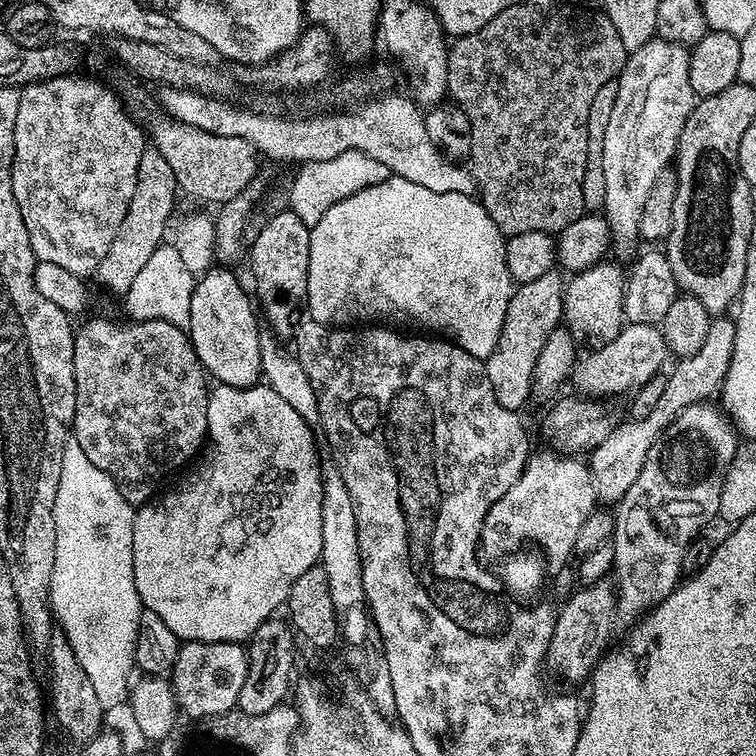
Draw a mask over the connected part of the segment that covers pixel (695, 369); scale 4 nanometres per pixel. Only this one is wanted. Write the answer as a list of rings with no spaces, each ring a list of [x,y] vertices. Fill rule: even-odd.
[[[732,318],[713,319],[710,334],[706,334],[706,342],[698,349],[698,354],[677,359],[676,369],[667,373],[665,390],[658,406],[641,420],[625,419],[617,424],[606,438],[590,453],[592,481],[596,491],[597,501],[615,505],[624,497],[626,490],[638,482],[638,474],[642,474],[642,466],[646,463],[646,454],[650,454],[650,446],[662,432],[668,429],[670,422],[682,414],[684,408],[689,408],[701,402],[708,402],[724,387],[724,379],[730,370],[730,358],[734,354],[734,338],[736,337],[736,321]]]

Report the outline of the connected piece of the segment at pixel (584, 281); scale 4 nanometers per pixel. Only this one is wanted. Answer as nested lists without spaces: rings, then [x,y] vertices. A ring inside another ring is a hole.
[[[610,260],[592,264],[567,279],[563,294],[562,322],[577,347],[586,346],[589,351],[596,351],[618,336],[625,323],[625,283],[623,267],[610,263]]]

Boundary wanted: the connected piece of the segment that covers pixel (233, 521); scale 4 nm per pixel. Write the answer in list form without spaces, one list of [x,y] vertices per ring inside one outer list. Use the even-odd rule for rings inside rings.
[[[257,382],[251,388],[235,388],[229,384],[217,383],[208,394],[208,435],[206,437],[206,453],[208,452],[208,468],[200,464],[177,488],[172,488],[164,497],[161,495],[155,502],[141,504],[135,509],[134,518],[134,586],[140,595],[140,603],[147,611],[158,614],[170,630],[182,642],[197,640],[198,642],[234,642],[239,644],[252,638],[252,631],[262,622],[277,615],[287,605],[292,583],[306,574],[310,566],[318,563],[322,554],[322,474],[320,466],[322,456],[316,453],[316,440],[312,437],[313,425],[307,424],[273,388],[267,383]]]

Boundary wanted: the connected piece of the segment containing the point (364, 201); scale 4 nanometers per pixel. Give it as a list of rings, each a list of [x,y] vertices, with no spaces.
[[[390,175],[387,180],[378,182],[376,185],[370,185],[368,188],[358,190],[357,193],[350,194],[345,200],[338,201],[336,204],[330,206],[323,214],[321,221],[311,227],[312,233],[310,234],[310,270],[308,271],[308,294],[306,297],[306,312],[307,315],[318,321],[320,324],[327,324],[329,326],[368,326],[373,322],[379,322],[384,326],[400,326],[396,324],[409,324],[409,329],[419,330],[424,334],[431,334],[436,338],[443,338],[451,340],[462,350],[466,350],[466,354],[470,354],[474,358],[487,361],[490,354],[494,354],[494,346],[498,346],[498,338],[502,334],[502,322],[506,322],[506,306],[510,306],[510,298],[514,291],[514,281],[510,270],[508,269],[508,259],[506,258],[506,250],[504,249],[506,237],[504,233],[498,230],[498,226],[494,226],[494,218],[490,218],[490,214],[485,210],[483,204],[479,199],[464,196],[461,192],[447,192],[446,194],[438,194],[434,190],[426,190],[426,186],[418,186],[414,182],[406,182],[400,176]]]

